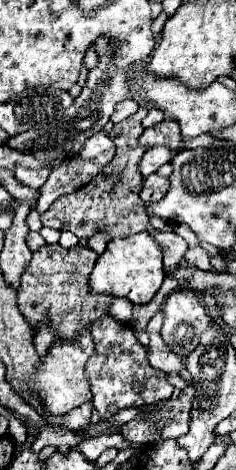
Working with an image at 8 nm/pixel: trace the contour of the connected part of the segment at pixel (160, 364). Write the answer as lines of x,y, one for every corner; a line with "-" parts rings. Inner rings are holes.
160,312
154,314
154,318
148,322
146,326
146,334
150,336
150,350
148,350
148,358
150,364
156,370
162,370
166,374
180,374
184,370
184,356
178,356
176,352
170,352
170,348
166,348
162,336
160,336
160,328
162,328
162,320
164,316

